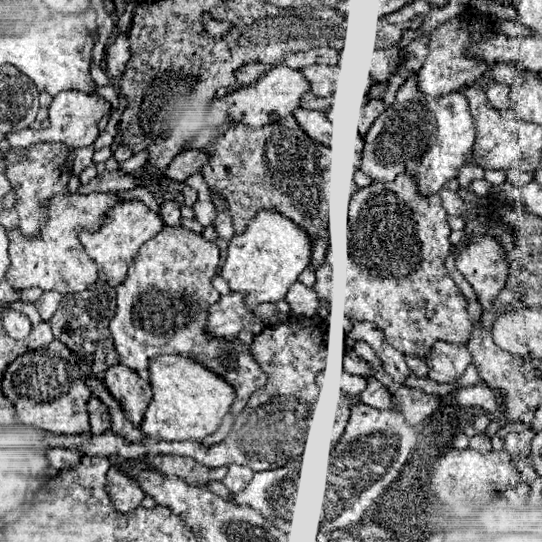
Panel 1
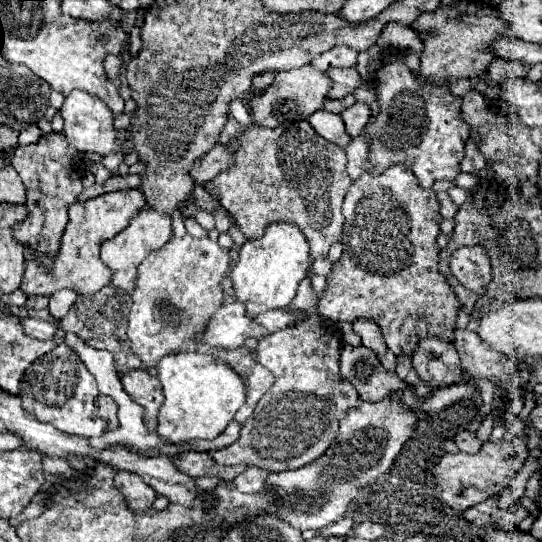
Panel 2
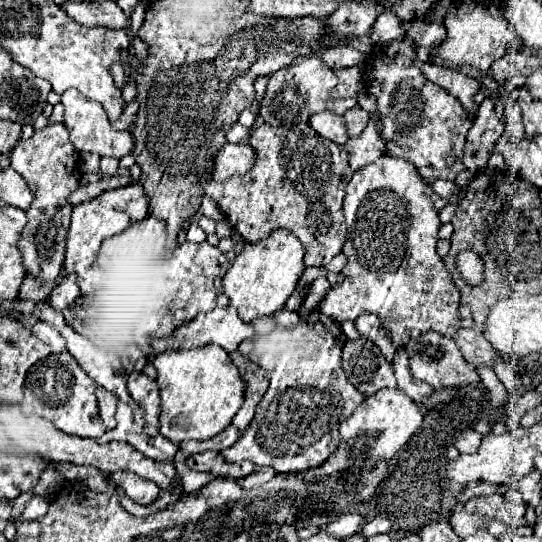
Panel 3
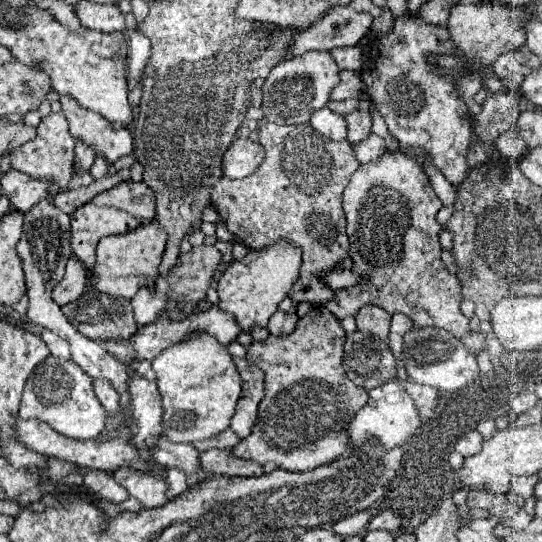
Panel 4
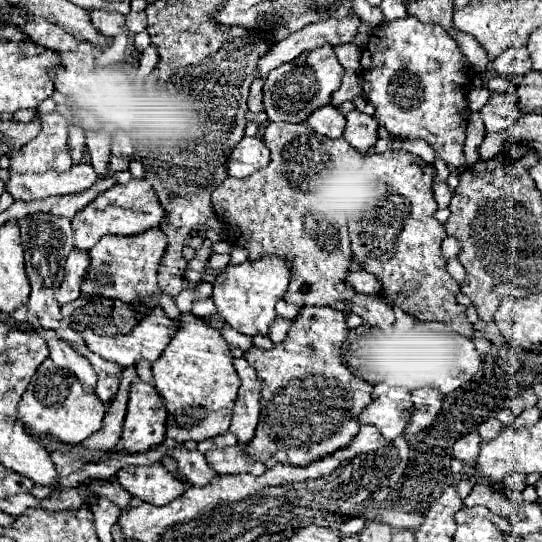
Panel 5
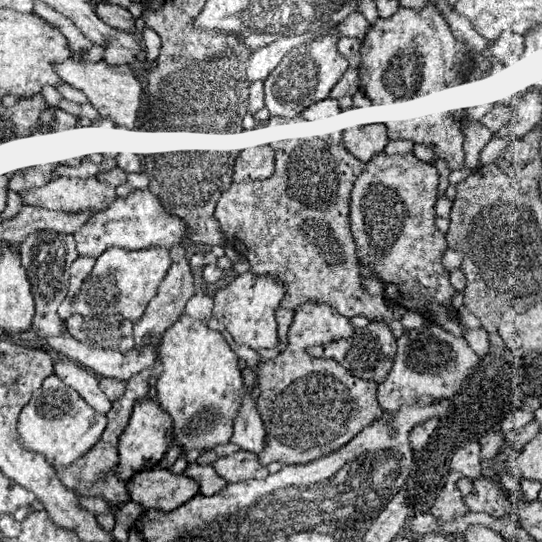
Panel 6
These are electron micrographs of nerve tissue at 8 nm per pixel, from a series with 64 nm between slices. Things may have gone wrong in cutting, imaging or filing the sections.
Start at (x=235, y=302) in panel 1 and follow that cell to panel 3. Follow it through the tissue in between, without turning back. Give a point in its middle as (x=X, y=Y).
(x=223, y=326)

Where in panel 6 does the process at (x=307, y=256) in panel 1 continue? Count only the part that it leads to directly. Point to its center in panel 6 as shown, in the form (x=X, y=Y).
(x=246, y=306)

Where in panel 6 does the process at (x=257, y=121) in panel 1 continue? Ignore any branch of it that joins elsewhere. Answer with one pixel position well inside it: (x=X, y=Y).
(x=307, y=76)

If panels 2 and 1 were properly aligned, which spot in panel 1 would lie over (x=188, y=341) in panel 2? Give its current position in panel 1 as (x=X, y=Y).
(x=173, y=339)

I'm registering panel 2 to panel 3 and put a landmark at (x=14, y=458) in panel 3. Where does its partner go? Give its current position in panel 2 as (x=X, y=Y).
(x=14, y=458)

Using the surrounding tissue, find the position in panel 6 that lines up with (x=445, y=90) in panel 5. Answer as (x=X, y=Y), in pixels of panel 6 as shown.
(x=443, y=80)

